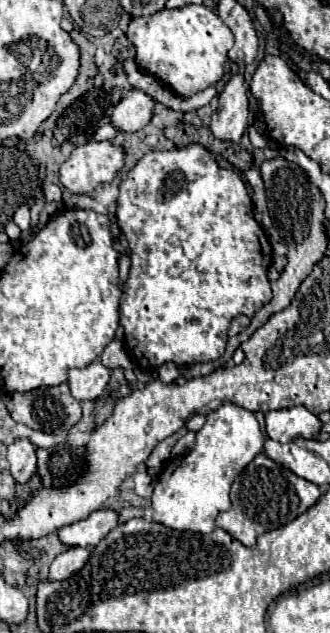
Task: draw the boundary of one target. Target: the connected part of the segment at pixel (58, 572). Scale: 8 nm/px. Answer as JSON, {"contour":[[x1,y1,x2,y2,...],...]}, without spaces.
{"contour":[[69,547,67,551,63,551,61,555,57,555,51,563,49,569,49,579,51,581,63,581,69,579,73,573,77,573,89,559,89,549,83,547]]}

